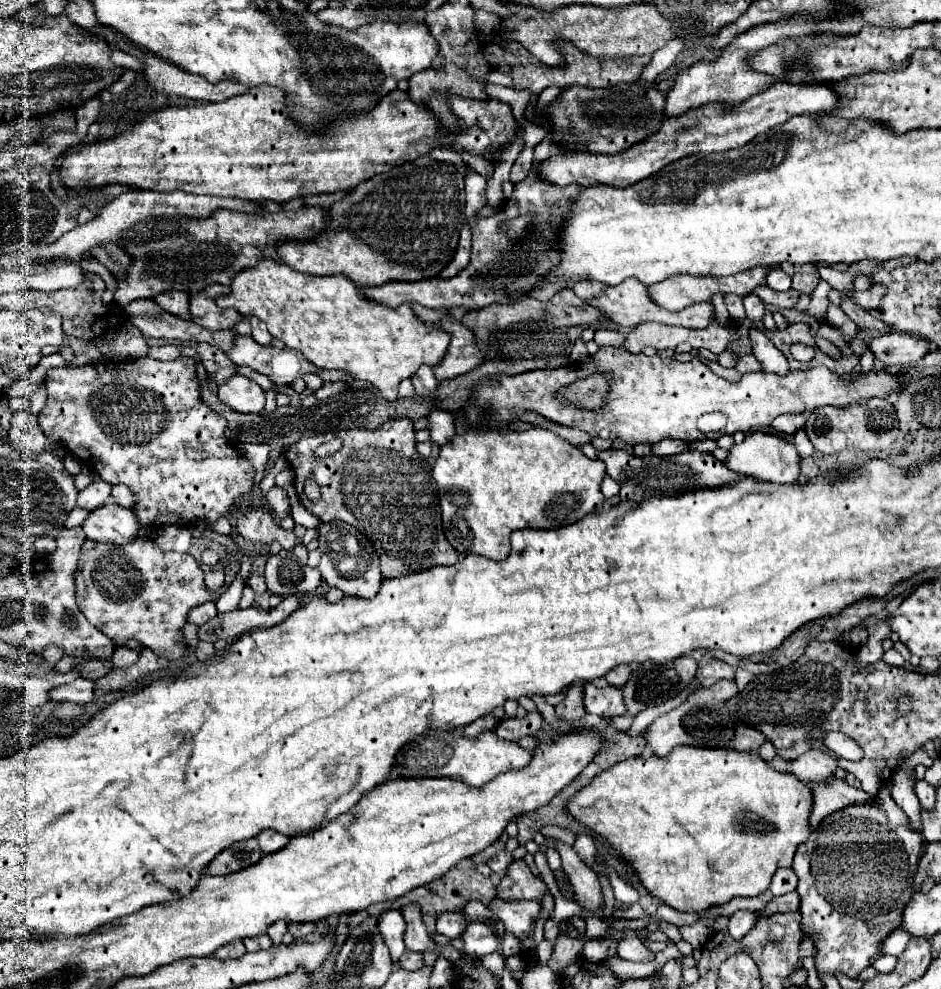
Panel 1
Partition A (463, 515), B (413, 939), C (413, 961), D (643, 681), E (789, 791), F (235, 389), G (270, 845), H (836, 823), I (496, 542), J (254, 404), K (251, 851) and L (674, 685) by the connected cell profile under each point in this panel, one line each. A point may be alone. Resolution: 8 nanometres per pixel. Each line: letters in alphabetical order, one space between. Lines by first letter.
A I
B
C
D L
E
F J
G
H
K

